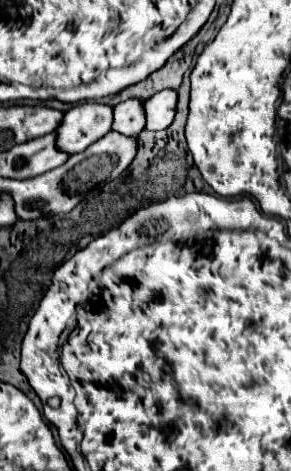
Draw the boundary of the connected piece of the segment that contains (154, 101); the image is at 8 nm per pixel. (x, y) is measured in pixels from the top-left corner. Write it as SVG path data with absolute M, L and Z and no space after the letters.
M163 90L145 100L145 130L159 132L165 130L175 116L177 106L177 92L175 90Z

